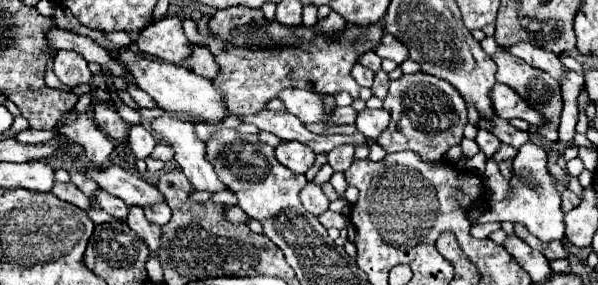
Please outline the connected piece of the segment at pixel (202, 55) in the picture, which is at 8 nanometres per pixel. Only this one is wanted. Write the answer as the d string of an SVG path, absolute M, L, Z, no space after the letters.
M194 46L194 52L186 60L186 66L192 72L196 72L200 76L206 76L206 78L216 78L218 70L220 70L220 66L216 64L212 52L208 48L204 48L204 46Z

